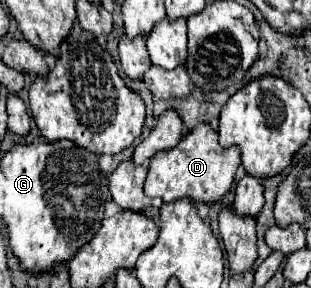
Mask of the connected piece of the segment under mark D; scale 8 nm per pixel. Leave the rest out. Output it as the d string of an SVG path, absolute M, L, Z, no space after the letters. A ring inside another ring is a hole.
M199 124L195 130L187 132L187 136L173 150L153 156L145 180L145 194L163 202L189 198L195 204L217 204L233 186L233 176L241 164L239 158L239 148L223 148L217 142L217 132L213 132L209 124Z

